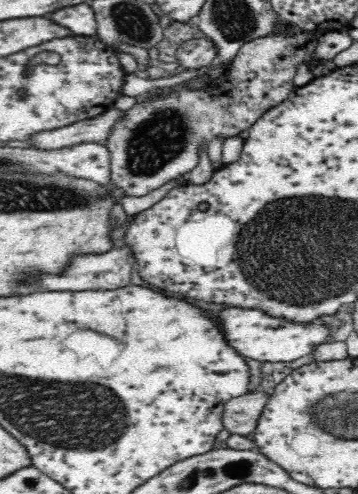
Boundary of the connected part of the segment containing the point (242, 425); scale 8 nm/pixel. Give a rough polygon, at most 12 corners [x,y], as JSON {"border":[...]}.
{"border":[[248,392],[228,400],[224,424],[230,434],[252,436],[272,396]]}

